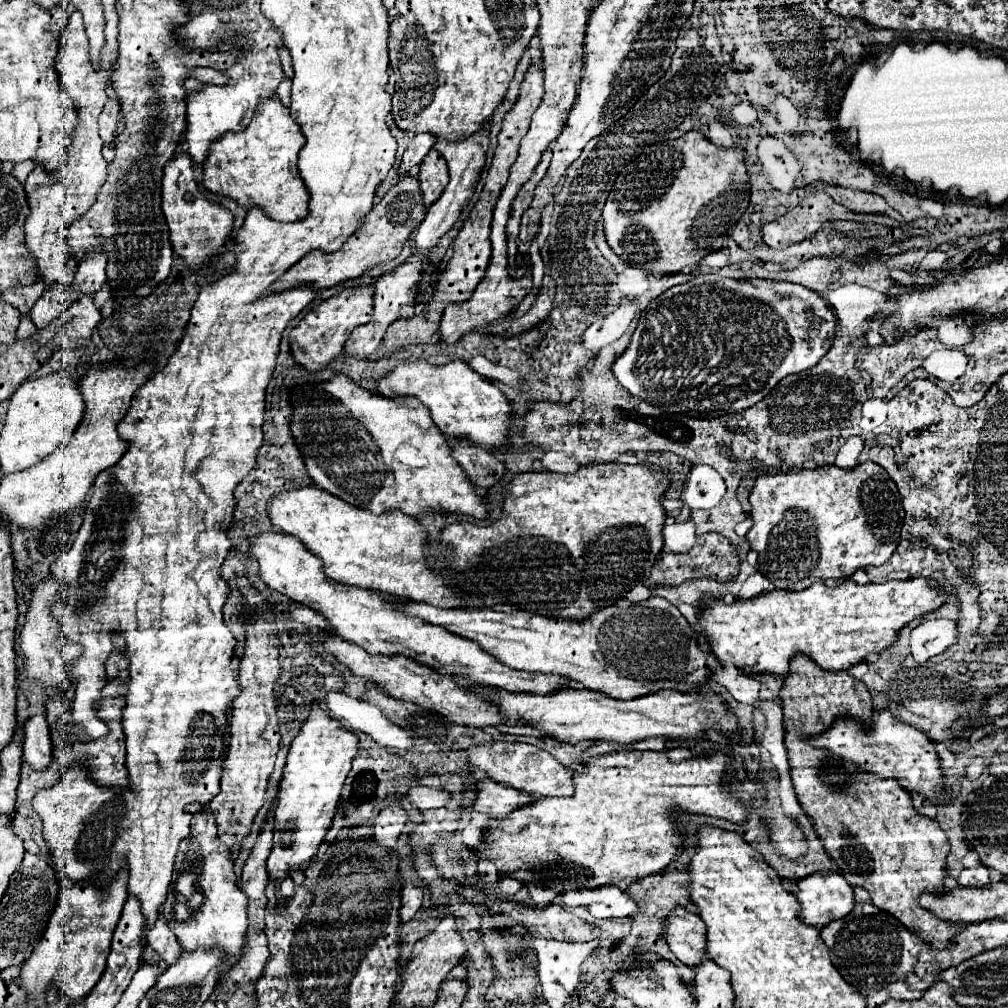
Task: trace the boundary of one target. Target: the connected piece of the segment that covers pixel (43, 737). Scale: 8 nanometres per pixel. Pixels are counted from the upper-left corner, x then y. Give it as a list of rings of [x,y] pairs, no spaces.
[[[33,716],[23,724],[23,762],[33,770],[47,770],[53,762],[53,740],[45,722],[45,716]]]

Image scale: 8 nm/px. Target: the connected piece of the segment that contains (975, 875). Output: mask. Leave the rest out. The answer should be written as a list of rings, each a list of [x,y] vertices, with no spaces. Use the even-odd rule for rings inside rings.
[[[987,866],[963,868],[957,882],[961,886],[987,886],[991,882],[991,870]]]

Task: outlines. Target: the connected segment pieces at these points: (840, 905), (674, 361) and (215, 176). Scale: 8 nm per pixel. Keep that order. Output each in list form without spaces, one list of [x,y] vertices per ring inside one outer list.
[[[827,870],[797,880],[795,896],[799,902],[799,918],[817,928],[847,916],[855,904],[853,888],[843,874]]]
[[[701,274],[689,282],[669,288],[667,292],[663,292],[661,296],[651,300],[651,304],[641,312],[639,324],[633,332],[629,346],[625,348],[625,352],[621,356],[615,358],[613,374],[619,380],[619,384],[627,392],[631,392],[631,396],[635,396],[639,400],[645,400],[651,404],[657,404],[657,400],[675,400],[677,406],[697,412],[699,418],[717,418],[721,414],[733,414],[733,412],[747,410],[749,406],[761,402],[783,378],[813,368],[829,352],[833,338],[835,338],[835,330],[837,330],[837,316],[835,316],[833,308],[819,294],[815,294],[813,290],[809,290],[805,286],[781,282],[781,280],[763,280],[763,278],[761,280],[735,280],[735,278],[721,278],[717,274]]]
[[[269,96],[267,100],[259,102],[259,108],[255,108],[255,114],[249,122],[249,126],[241,132],[225,132],[215,142],[211,142],[207,160],[203,162],[203,186],[215,194],[229,196],[237,200],[241,206],[259,206],[263,208],[273,220],[279,222],[295,222],[301,220],[307,214],[307,188],[301,182],[301,176],[297,172],[295,156],[299,148],[305,144],[303,132],[299,132],[297,120],[291,116],[289,108],[283,106],[283,102],[277,96]]]

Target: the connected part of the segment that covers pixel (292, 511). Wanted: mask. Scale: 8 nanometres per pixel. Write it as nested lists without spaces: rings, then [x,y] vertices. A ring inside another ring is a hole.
[[[303,486],[281,490],[267,502],[267,516],[273,528],[297,536],[305,548],[323,562],[323,572],[337,582],[381,590],[397,598],[425,600],[433,606],[471,606],[455,596],[455,588],[431,572],[423,552],[427,534],[415,518],[391,510],[375,516],[373,512],[355,508],[337,496],[317,488]],[[419,562],[419,564],[415,564]]]

